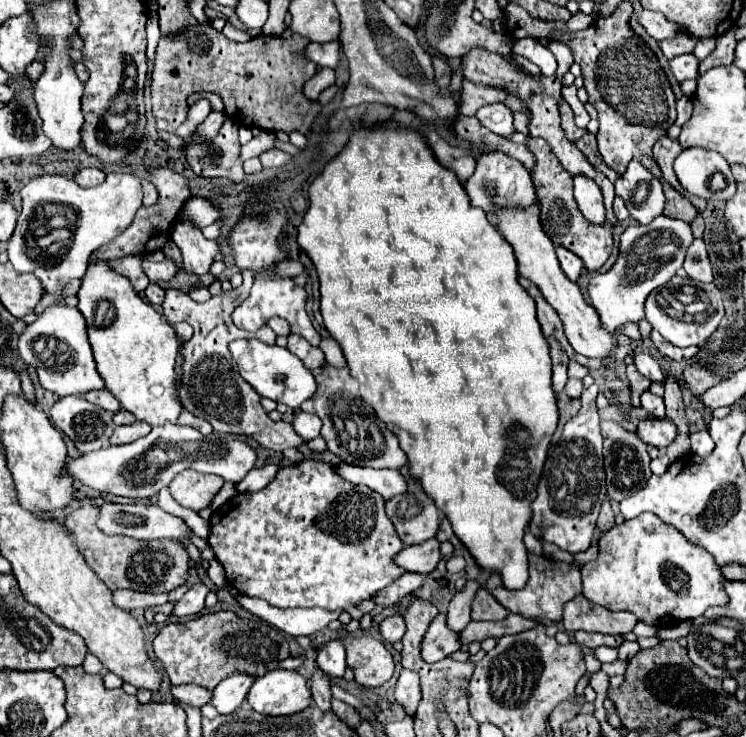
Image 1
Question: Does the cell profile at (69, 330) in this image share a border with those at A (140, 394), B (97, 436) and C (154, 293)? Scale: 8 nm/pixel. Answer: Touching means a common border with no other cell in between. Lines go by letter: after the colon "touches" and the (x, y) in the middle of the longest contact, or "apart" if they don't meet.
A: touches (90, 346)
B: touches (73, 394)
C: apart

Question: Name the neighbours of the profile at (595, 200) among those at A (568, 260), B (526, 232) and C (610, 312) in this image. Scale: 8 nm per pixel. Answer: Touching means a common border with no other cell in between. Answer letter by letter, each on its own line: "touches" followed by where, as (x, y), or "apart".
A: apart
B: apart
C: apart

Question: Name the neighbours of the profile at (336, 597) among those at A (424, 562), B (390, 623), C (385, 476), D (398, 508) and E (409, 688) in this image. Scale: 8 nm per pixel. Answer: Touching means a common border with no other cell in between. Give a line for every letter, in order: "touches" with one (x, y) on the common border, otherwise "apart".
A: touches (396, 562)
B: apart
C: touches (358, 484)
D: touches (393, 524)
E: apart

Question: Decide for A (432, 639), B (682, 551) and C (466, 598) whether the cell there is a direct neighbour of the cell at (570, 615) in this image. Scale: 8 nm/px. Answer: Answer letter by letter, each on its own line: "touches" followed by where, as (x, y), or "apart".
A: apart
B: touches (609, 609)
C: apart

